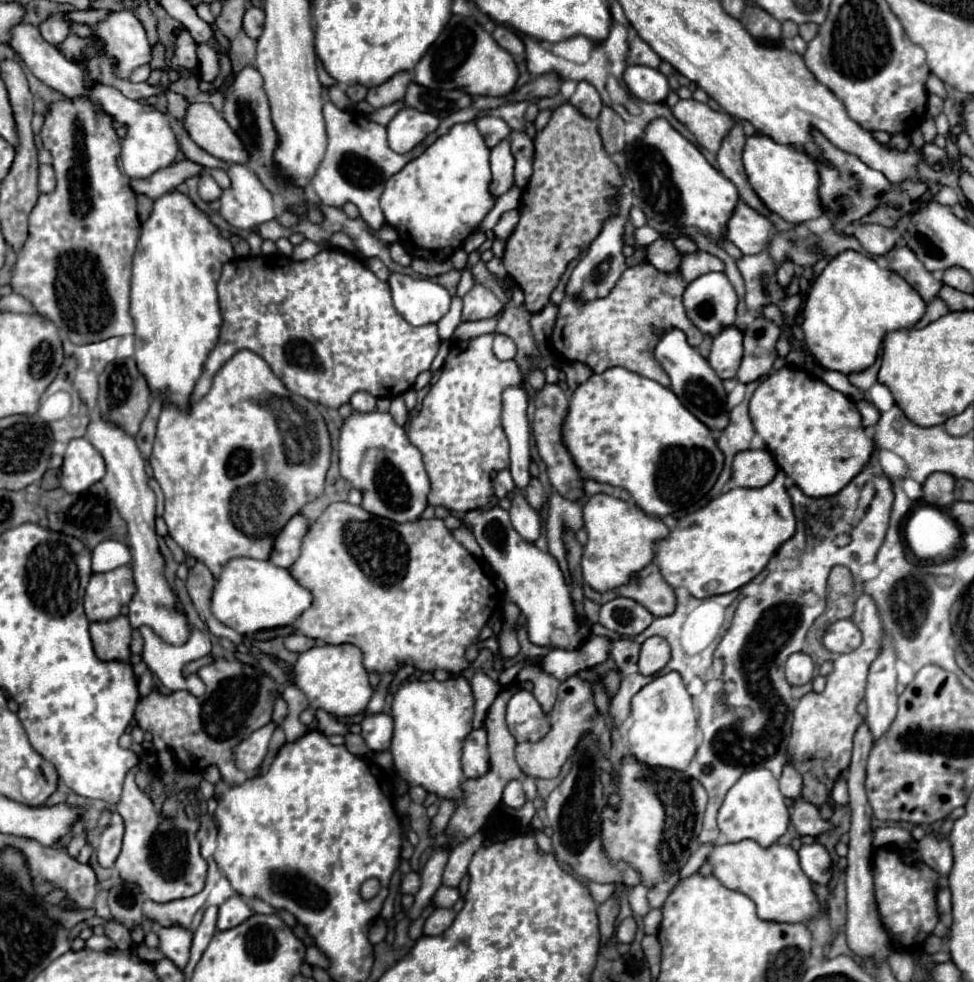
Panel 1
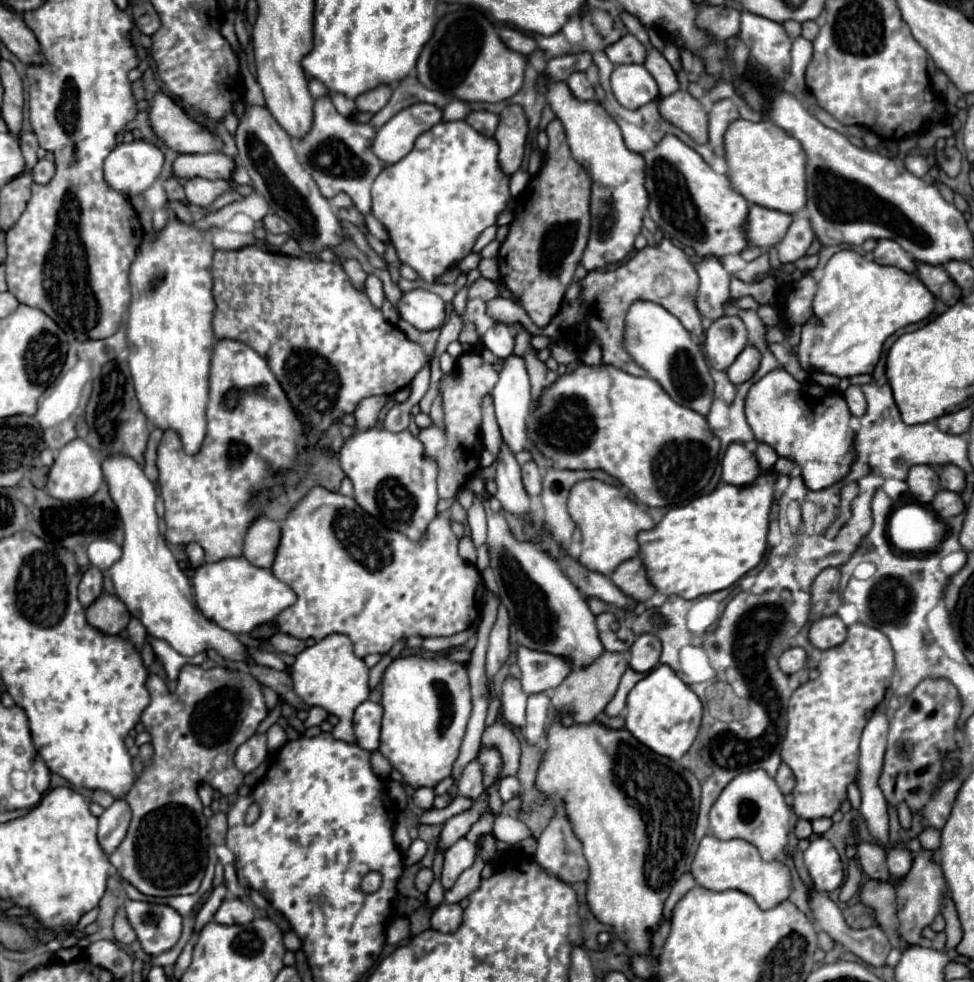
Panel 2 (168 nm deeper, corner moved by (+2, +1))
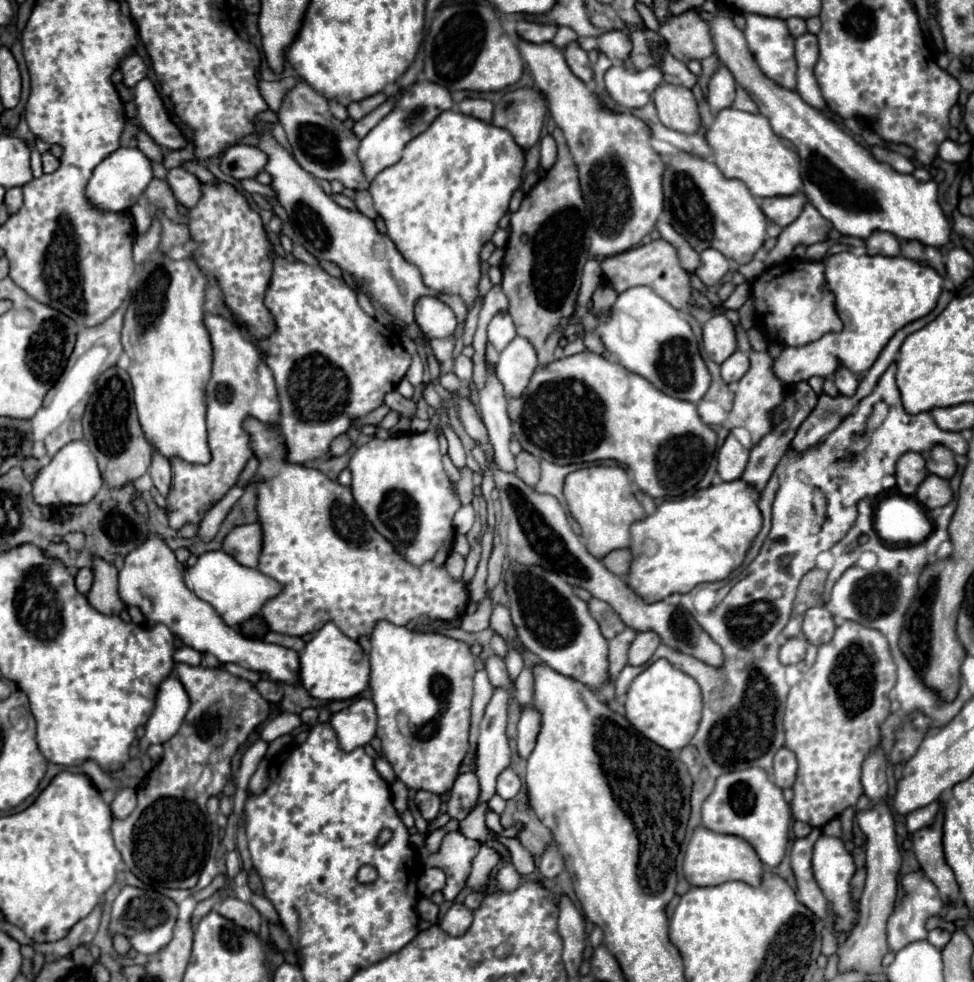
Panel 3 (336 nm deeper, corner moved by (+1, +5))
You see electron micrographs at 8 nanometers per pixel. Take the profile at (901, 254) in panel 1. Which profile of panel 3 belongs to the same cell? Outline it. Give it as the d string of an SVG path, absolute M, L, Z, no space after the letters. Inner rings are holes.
M874 232L866 240L866 248L868 248L868 254L872 254L872 256L874 254L882 254L882 256L898 256L900 254L900 242L890 232Z

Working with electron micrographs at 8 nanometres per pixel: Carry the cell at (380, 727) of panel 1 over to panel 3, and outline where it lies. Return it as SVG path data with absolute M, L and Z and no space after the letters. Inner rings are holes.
M368 698L352 702L348 708L334 712L330 718L332 730L338 736L338 744L344 752L352 752L358 746L366 746L376 734L376 706Z

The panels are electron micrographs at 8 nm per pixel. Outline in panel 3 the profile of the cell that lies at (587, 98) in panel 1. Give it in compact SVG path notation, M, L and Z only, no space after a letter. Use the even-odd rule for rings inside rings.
M570 42L564 48L564 56L566 62L570 66L570 70L582 80L582 82L590 82L592 80L592 64L588 60L588 52L582 50L582 46L578 42Z

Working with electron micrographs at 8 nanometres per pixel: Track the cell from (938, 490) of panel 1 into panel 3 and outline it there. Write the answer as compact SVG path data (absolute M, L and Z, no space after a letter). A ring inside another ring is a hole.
M906 452L896 462L896 474L894 476L896 476L898 490L906 496L914 496L918 484L928 476L924 458L916 452Z

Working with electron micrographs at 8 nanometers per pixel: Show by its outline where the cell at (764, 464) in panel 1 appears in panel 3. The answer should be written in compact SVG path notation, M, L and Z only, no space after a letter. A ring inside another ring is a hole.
M730 434L718 452L718 474L724 482L738 480L748 464L748 450Z

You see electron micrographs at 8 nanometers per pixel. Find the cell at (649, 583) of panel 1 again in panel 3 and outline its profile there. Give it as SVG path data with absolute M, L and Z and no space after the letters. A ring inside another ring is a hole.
M620 548L620 550L612 550L610 554L606 554L606 556L602 558L602 564L604 564L610 572L614 572L614 574L618 574L618 576L626 576L626 574L628 574L630 560L632 560L630 550L628 550L628 548Z

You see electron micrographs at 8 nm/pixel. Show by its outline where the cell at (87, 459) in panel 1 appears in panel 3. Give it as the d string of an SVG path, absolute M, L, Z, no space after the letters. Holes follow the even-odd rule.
M70 442L44 466L32 482L32 498L38 506L60 506L60 504L86 504L90 502L102 486L102 476L98 460L92 456L90 448L82 442Z

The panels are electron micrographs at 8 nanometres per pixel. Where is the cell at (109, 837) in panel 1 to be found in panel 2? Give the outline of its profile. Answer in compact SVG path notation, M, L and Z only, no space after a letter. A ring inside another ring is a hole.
M115 800L101 816L99 816L99 830L97 840L107 856L115 852L115 848L123 842L131 820L131 810L125 800Z

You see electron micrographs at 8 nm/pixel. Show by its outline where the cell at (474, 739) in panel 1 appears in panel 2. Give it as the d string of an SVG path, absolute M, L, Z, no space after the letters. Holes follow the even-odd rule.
M473 760L465 766L459 786L457 786L457 794L467 796L467 798L479 798L483 794L483 772L481 772L481 764L477 760Z

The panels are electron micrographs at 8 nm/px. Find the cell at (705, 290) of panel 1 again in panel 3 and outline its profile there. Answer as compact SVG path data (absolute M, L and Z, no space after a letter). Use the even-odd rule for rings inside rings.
M714 248L700 252L700 266L696 268L696 274L706 286L718 284L728 274L728 270L730 270L730 262Z

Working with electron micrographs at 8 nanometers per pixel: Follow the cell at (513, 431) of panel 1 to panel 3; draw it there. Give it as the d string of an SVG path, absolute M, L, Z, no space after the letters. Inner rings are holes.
M516 336L500 354L496 364L496 374L504 384L508 398L518 398L524 388L528 386L534 370L538 366L536 350L532 348L530 340Z

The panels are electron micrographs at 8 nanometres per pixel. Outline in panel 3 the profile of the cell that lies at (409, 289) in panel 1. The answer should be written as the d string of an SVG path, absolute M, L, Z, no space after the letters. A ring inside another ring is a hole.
M424 296L416 302L414 306L416 322L420 324L422 332L432 340L432 338L448 338L454 336L458 322L452 312L452 308L438 298Z

